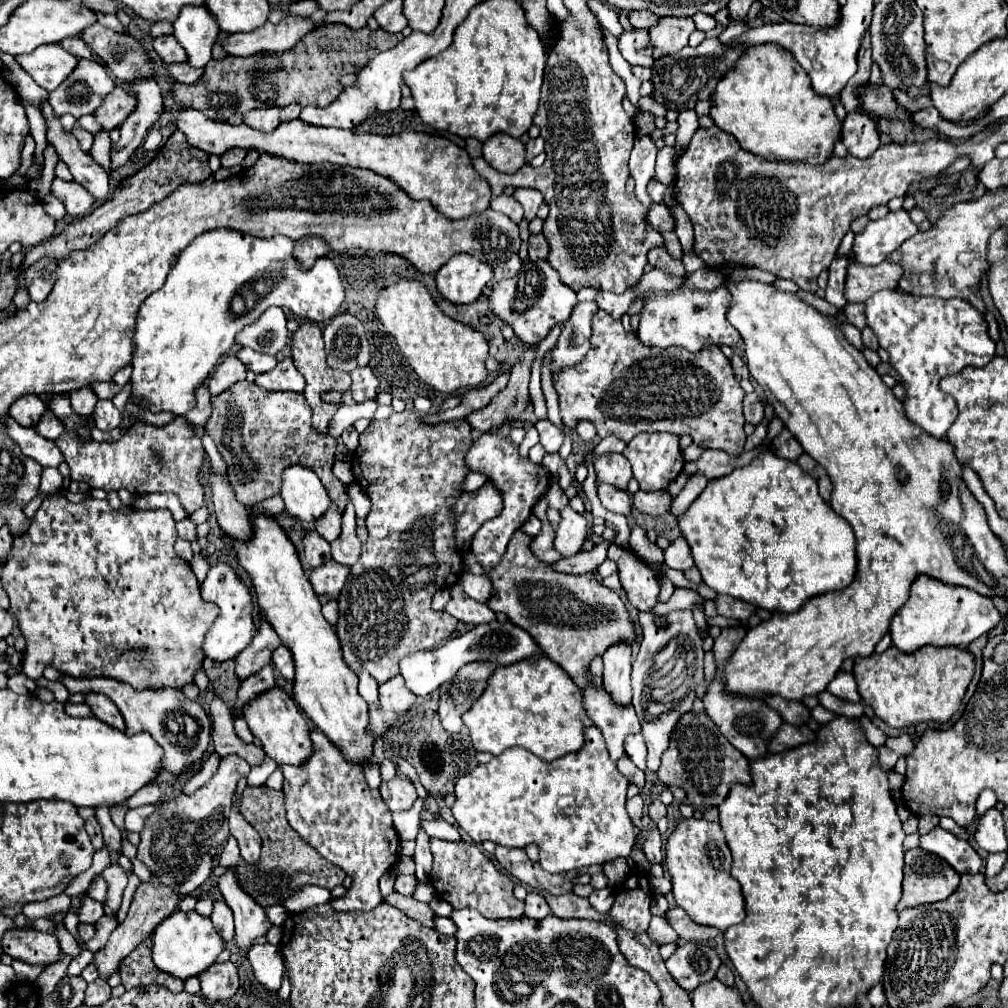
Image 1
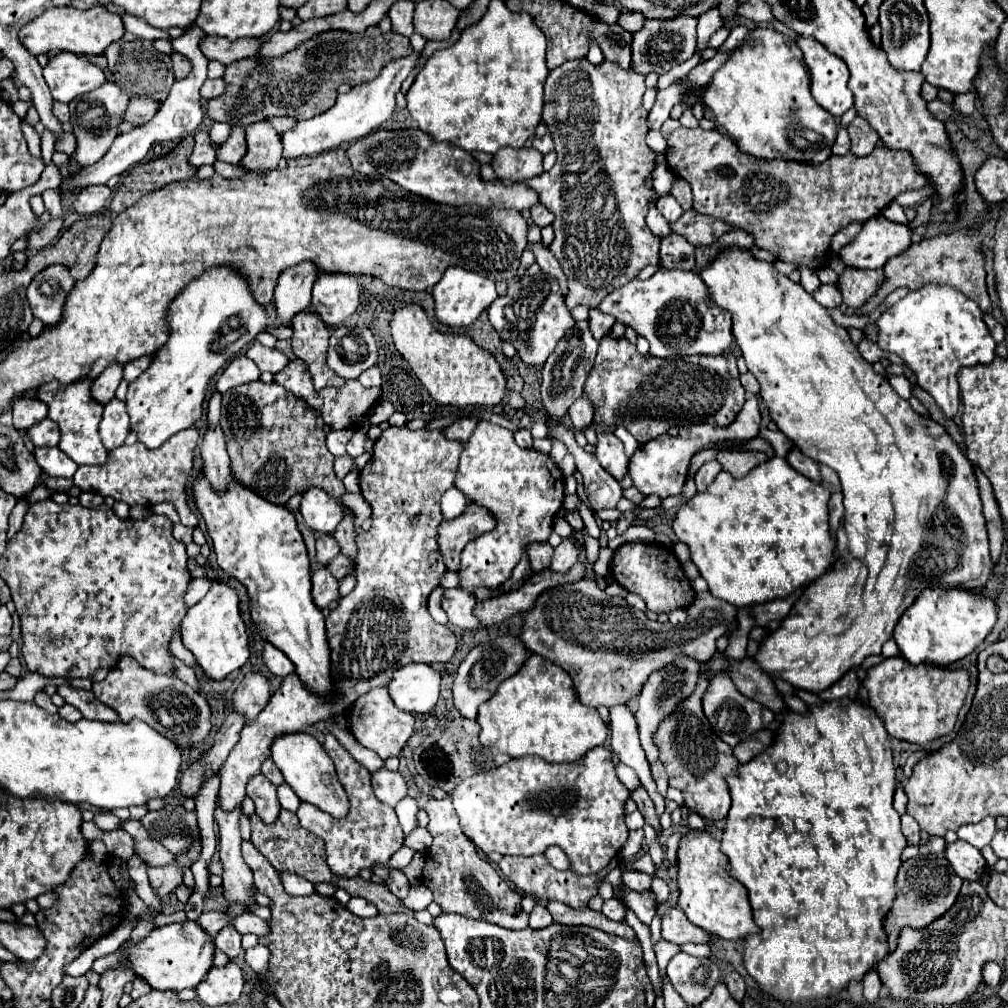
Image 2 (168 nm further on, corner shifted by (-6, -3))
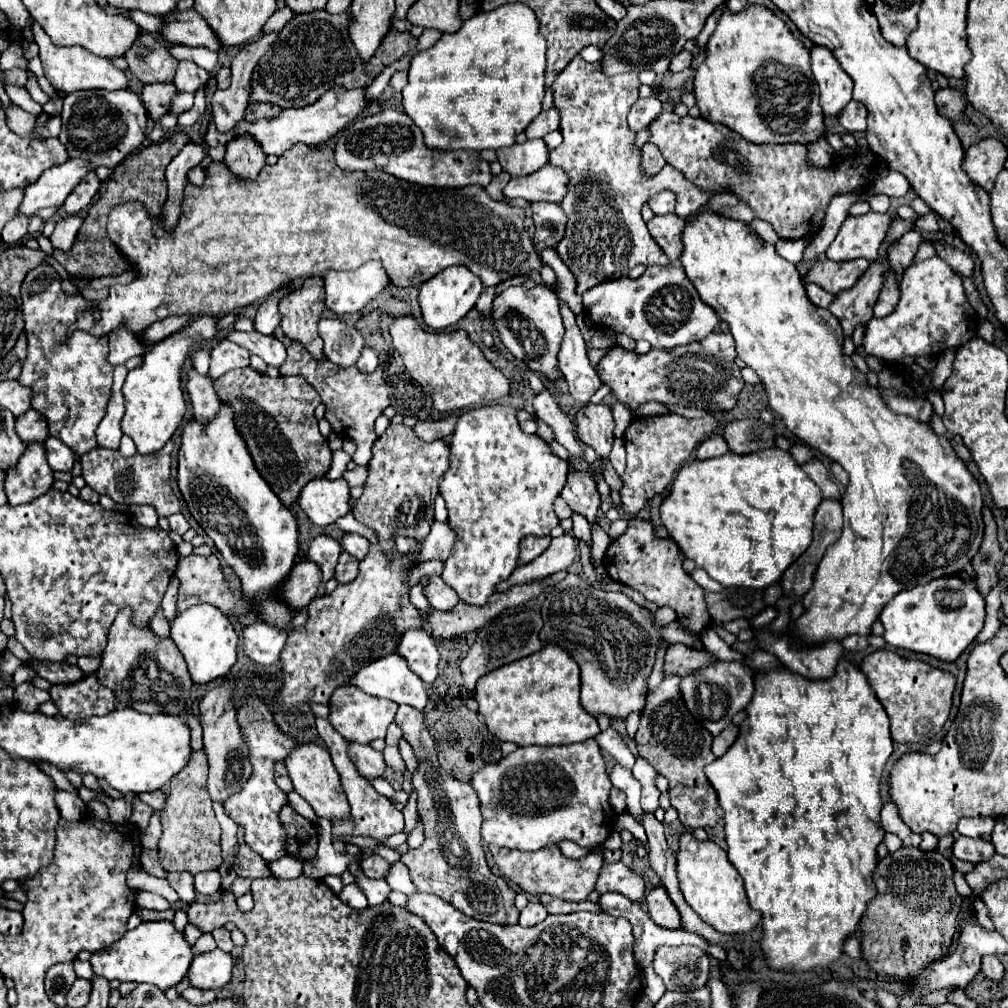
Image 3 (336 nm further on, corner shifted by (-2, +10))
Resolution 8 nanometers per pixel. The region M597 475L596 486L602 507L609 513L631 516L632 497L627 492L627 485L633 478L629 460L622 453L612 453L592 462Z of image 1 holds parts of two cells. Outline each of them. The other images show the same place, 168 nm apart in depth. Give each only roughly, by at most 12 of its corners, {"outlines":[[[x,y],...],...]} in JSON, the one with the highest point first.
{"outlines":[[[622,453],[596,458],[598,480],[627,491],[633,473]],[[597,479],[598,498],[609,513],[631,516],[632,497]]]}

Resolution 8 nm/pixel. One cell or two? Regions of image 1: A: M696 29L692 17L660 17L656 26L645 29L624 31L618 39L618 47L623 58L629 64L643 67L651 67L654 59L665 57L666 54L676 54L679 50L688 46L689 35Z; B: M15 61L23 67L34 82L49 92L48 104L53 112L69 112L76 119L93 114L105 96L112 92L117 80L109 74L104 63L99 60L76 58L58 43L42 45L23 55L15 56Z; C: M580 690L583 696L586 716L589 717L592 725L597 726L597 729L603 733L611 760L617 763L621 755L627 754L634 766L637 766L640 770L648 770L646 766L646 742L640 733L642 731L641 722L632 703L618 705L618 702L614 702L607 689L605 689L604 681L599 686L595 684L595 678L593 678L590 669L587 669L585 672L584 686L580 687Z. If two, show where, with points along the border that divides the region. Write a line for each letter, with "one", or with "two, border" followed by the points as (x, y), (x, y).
A: two, border (648, 30), (649, 46), (653, 59)
B: two, border (78, 59), (71, 72), (50, 93)
C: two, border (639, 733), (631, 733), (624, 738), (624, 753)

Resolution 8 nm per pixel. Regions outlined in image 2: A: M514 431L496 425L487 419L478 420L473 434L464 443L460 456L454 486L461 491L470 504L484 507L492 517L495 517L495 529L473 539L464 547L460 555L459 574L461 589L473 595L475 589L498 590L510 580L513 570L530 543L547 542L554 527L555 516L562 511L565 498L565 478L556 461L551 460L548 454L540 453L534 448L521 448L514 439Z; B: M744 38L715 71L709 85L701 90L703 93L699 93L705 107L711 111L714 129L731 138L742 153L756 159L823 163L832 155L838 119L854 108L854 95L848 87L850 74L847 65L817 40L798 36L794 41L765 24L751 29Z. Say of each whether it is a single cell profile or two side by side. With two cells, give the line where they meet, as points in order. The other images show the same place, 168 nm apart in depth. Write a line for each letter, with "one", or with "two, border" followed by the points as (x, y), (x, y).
A: one
B: two, border (796, 41), (795, 44), (803, 55), (809, 74), (812, 96), (837, 119)

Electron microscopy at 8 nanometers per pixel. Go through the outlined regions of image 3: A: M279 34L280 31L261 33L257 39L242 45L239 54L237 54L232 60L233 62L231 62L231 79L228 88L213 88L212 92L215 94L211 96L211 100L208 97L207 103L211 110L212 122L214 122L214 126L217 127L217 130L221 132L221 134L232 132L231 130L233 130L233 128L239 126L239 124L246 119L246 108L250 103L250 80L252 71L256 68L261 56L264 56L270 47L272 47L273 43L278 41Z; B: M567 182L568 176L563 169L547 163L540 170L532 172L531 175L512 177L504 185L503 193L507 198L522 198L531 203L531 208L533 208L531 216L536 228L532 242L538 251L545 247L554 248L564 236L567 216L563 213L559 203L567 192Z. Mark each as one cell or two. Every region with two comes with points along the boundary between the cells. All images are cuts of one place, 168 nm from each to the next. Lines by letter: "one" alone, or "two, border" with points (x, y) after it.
A: one
B: two, border (531, 203), (536, 200), (558, 203)

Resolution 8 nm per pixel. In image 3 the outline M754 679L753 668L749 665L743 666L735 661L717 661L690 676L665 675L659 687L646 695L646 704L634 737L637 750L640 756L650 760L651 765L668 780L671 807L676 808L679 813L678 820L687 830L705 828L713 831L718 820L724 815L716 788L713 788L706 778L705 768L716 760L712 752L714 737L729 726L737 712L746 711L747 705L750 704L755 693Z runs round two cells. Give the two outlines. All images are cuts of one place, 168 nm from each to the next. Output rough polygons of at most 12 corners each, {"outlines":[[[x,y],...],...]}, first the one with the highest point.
{"outlines":[[[717,661],[682,677],[685,705],[716,737],[755,693],[753,668]],[[665,675],[646,695],[634,740],[668,780],[682,825],[724,815],[705,775],[714,737]]]}

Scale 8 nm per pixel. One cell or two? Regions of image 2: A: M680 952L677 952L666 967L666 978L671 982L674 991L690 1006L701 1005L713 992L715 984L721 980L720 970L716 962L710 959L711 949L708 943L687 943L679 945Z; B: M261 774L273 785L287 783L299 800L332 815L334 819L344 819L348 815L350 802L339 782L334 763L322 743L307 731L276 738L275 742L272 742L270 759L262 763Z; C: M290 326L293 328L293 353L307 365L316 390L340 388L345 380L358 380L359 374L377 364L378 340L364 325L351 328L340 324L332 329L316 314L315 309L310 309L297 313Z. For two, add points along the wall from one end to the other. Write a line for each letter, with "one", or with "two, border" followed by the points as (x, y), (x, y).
A: two, border (680, 952), (682, 951), (692, 956), (709, 957)
B: two, border (270, 757), (282, 774), (284, 781)
C: two, border (331, 328), (325, 362), (344, 380)

